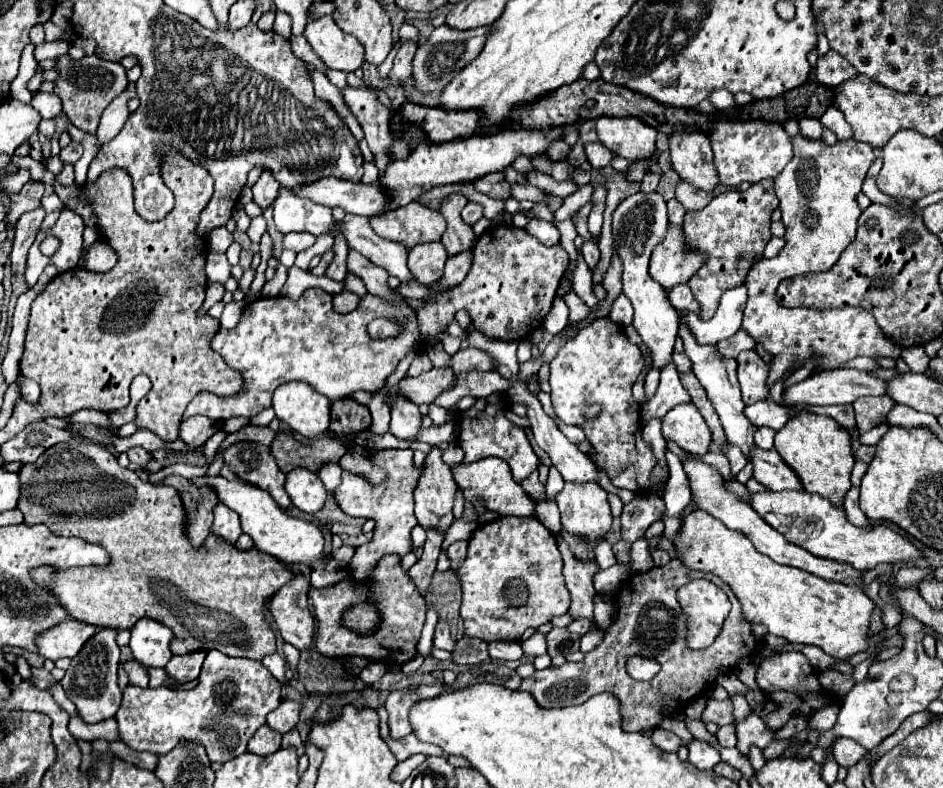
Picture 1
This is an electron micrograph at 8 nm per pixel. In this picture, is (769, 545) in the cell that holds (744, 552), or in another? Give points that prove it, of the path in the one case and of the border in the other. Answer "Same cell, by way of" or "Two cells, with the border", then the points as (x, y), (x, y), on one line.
Two cells, with the border (720, 521), (727, 528), (742, 532), (751, 540), (753, 546), (761, 554), (769, 556), (775, 562), (801, 570)

